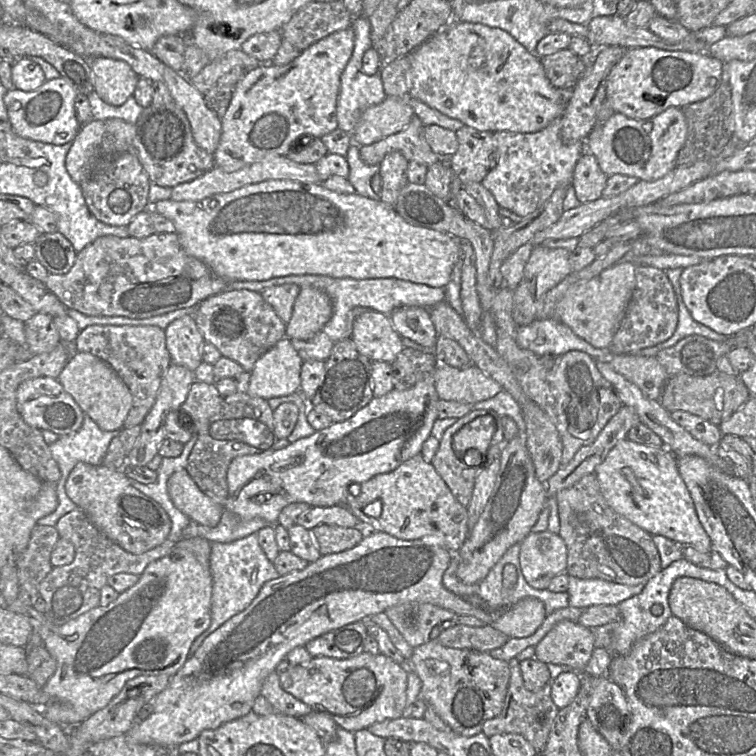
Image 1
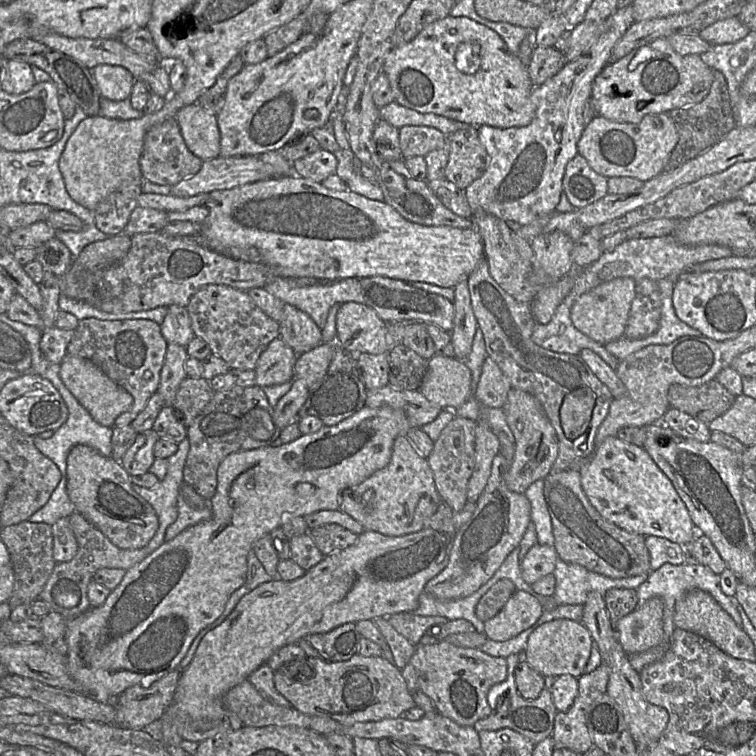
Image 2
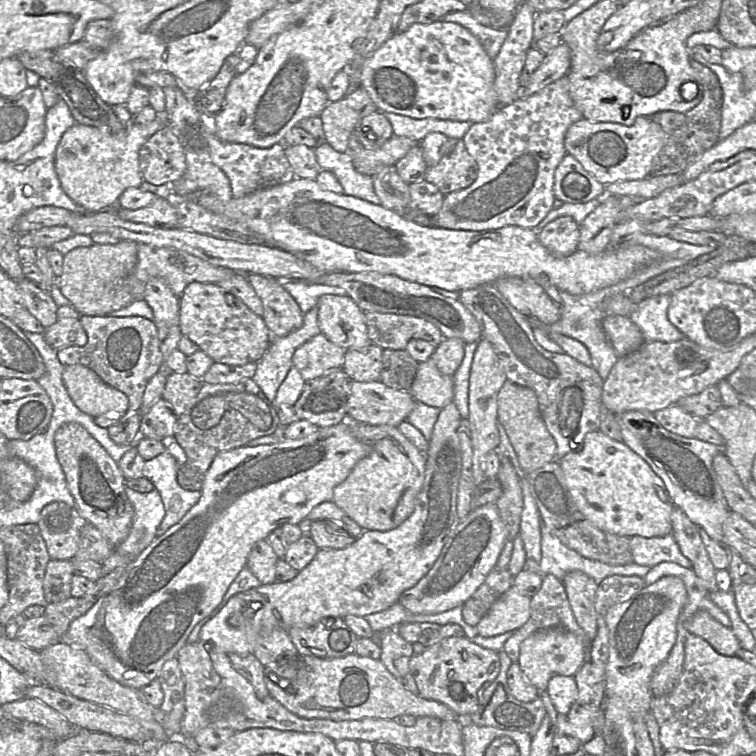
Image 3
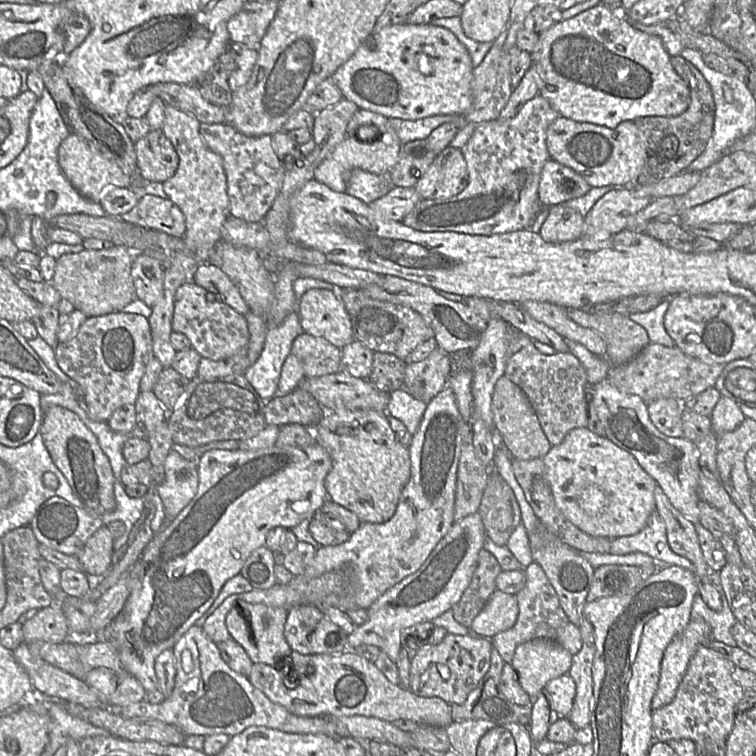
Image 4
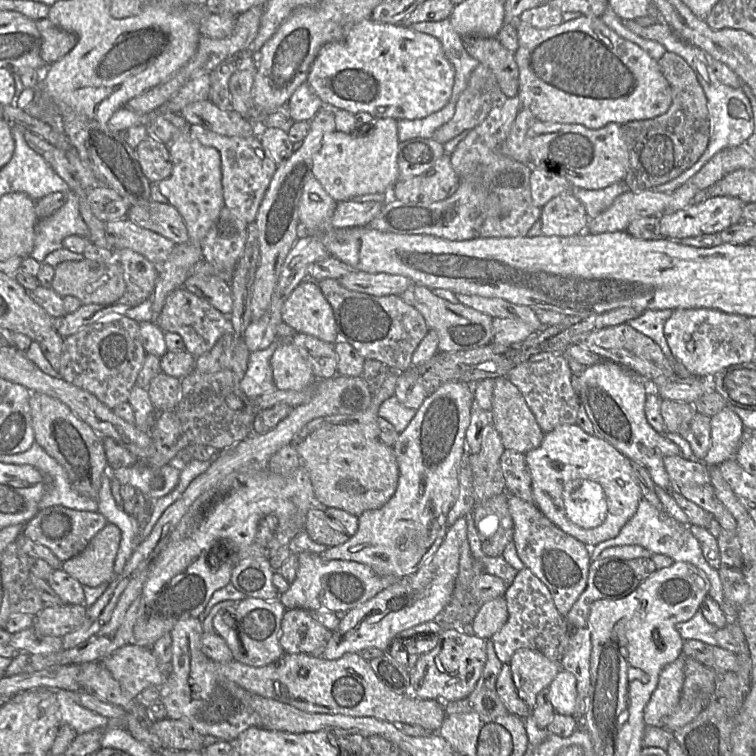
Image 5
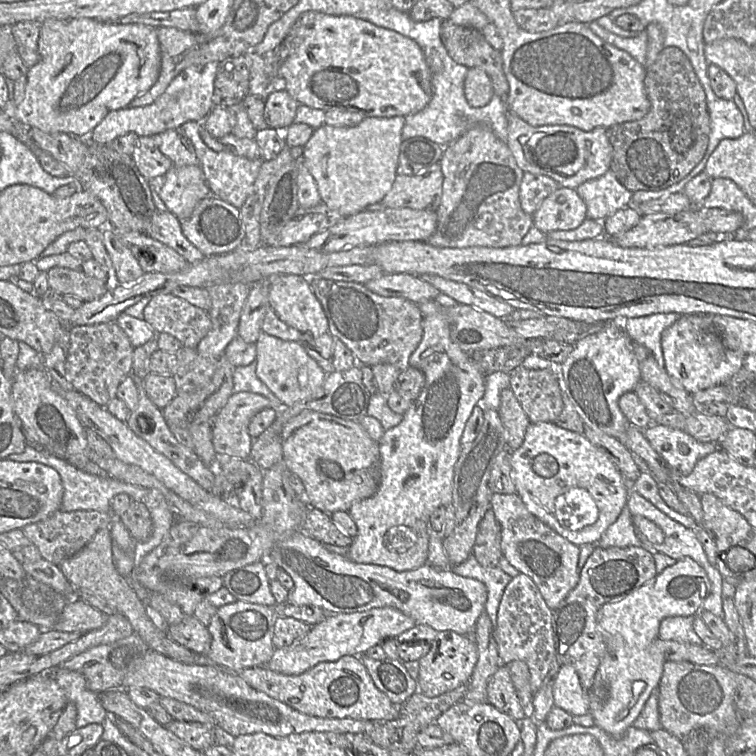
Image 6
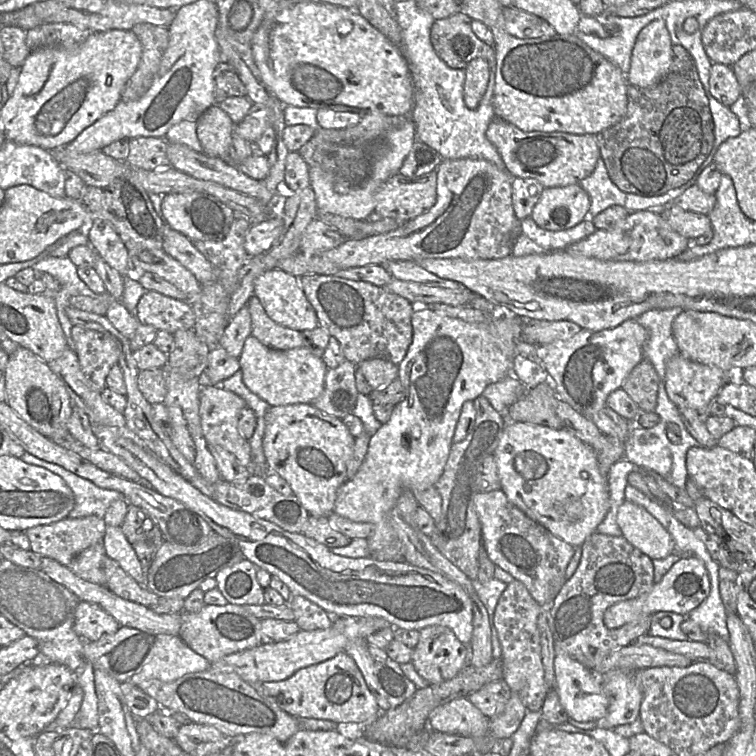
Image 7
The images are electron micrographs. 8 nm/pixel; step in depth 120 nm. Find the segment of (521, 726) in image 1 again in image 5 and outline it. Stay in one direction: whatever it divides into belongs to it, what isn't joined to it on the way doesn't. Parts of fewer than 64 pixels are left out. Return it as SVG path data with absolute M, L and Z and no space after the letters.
M491 639L486 640L486 662L474 690L461 700L445 702L446 715L477 713L499 717L510 714L496 692L496 680L502 665Z

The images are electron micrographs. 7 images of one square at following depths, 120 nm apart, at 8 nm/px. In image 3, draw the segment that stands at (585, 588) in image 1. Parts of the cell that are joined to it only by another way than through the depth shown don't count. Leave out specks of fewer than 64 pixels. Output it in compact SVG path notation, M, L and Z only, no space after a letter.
M541 524L541 559L539 573L552 574L561 580L571 571L581 571L593 578L598 584L612 575L639 576L644 578L651 567L636 563L626 565L610 565L581 556L566 547L554 536L545 524Z

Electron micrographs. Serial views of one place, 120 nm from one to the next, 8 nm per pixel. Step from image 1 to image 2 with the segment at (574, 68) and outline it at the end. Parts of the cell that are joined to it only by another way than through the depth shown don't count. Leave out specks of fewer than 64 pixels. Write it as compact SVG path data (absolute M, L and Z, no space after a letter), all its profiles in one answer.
M536 46L527 67L532 84L535 87L543 84L556 75L566 63L564 54L554 47Z

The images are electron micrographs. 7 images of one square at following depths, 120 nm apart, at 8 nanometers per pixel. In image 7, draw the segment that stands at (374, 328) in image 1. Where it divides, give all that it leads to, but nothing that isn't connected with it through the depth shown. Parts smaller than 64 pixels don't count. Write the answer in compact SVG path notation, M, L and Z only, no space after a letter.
M280 269L268 270L254 280L254 296L259 299L267 315L277 324L296 330L313 330L319 326L316 312L306 298L299 278Z

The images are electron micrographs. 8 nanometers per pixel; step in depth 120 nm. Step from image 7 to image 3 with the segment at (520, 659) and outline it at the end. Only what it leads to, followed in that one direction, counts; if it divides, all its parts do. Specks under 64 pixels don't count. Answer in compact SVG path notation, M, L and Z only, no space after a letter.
M552 574L543 575L540 590L530 599L528 621L517 629L503 646L503 650L513 663L516 663L519 659L520 644L534 632L543 629L564 629L578 636L584 642L585 648L591 644L591 640L589 640L585 631L576 622L562 581Z

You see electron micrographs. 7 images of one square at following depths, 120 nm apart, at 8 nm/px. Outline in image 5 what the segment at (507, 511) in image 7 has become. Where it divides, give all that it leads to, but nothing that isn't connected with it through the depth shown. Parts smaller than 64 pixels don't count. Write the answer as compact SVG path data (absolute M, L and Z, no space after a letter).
M508 493L508 508L514 523L512 541L519 558L548 587L557 610L564 617L587 586L593 560L590 548L557 527L534 503Z

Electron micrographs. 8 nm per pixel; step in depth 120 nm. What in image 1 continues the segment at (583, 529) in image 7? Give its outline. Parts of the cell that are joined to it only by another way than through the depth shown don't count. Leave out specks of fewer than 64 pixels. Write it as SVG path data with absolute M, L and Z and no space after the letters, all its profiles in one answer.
M628 439L619 441L596 467L595 476L607 504L649 534L662 535L680 545L691 545L700 552L712 549L711 540L701 525L690 492L678 470L678 457L667 447L651 447Z

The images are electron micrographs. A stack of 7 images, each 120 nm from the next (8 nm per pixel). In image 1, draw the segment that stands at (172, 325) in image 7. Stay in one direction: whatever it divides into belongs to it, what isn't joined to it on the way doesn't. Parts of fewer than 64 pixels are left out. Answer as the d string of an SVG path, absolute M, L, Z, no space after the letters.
M247 289L223 290L206 298L197 305L193 317L204 340L214 345L222 356L237 362L248 372L266 351L286 337L286 324L279 318L272 306L263 299L260 292Z

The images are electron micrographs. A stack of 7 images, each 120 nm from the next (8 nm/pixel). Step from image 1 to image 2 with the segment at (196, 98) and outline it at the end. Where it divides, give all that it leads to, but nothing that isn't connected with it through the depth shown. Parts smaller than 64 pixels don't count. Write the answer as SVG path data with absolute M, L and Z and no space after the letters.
M197 102L185 106L175 116L188 149L203 161L220 156L217 117Z

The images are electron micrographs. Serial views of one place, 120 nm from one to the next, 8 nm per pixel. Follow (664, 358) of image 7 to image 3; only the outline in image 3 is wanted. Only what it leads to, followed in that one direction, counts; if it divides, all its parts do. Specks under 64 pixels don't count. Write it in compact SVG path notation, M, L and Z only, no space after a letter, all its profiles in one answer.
M664 294L643 300L629 315L629 318L641 329L645 342L676 342L684 334L668 319L667 312L671 295Z

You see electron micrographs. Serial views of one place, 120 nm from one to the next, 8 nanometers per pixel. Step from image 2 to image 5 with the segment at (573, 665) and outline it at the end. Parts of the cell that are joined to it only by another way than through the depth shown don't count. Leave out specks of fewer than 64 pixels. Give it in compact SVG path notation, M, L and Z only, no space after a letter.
M527 648L515 651L508 664L515 687L530 710L535 707L538 693L548 688L562 669L559 661Z

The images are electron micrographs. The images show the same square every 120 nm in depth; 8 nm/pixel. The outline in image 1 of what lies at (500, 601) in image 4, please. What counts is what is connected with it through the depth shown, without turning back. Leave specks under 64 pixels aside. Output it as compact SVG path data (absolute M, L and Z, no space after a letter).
M527 597L496 613L491 626L508 638L524 638L532 635L546 616L543 603L537 598Z

